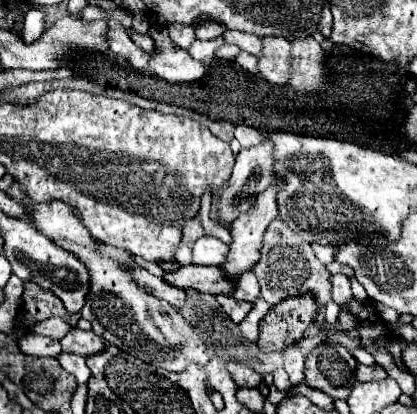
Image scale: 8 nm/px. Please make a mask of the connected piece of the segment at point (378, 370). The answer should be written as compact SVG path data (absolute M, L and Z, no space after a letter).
M359 364L355 376L359 382L367 382L367 380L383 380L383 378L387 378L387 372L379 364L375 364L375 366Z

